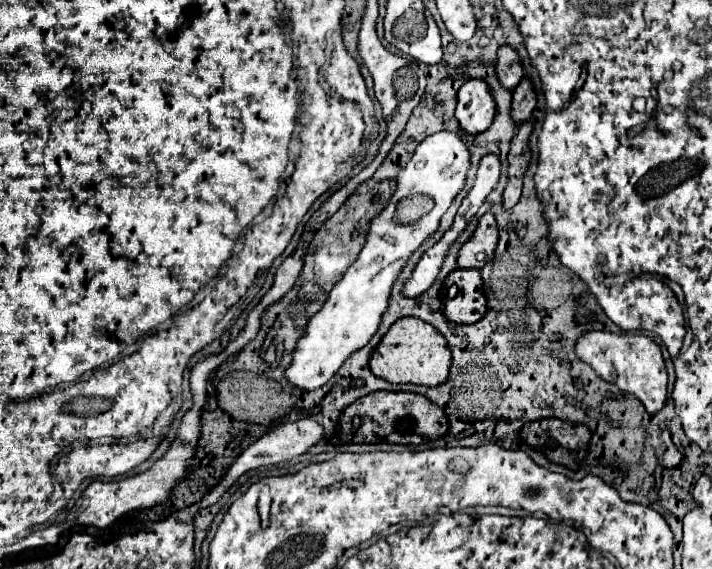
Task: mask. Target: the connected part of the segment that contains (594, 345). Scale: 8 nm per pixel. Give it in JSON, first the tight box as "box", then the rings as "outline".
{"box":[576,332,668,414],"outline":[[[586,332],[576,342],[576,356],[586,362],[602,380],[614,382],[622,392],[634,394],[646,408],[648,414],[656,414],[666,404],[668,374],[662,360],[660,346],[648,336],[610,334],[610,332]]]}

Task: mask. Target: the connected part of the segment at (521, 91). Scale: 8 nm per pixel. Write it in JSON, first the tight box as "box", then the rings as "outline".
{"box":[510,78,536,126],"outline":[[[524,78],[512,92],[512,112],[510,112],[510,116],[512,116],[514,124],[520,126],[520,124],[528,122],[534,106],[536,106],[536,94],[532,90],[530,80]]]}

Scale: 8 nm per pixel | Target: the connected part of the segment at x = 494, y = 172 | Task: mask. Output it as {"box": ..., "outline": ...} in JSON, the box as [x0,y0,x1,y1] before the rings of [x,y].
{"box":[456,154,500,226],"outline":[[[486,154],[482,156],[480,164],[478,164],[478,172],[476,172],[476,178],[474,178],[474,186],[472,190],[466,194],[466,198],[462,200],[460,208],[458,208],[458,214],[456,214],[456,222],[460,222],[462,226],[466,224],[464,220],[464,214],[468,212],[468,208],[480,208],[484,198],[490,194],[490,190],[496,186],[500,178],[500,162],[494,154]]]}

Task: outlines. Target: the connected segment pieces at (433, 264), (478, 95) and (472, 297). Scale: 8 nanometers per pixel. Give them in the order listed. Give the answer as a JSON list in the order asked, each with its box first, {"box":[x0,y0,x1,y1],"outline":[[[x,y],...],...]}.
[{"box":[402,226,458,298],"outline":[[[452,226],[452,230],[448,230],[430,250],[426,250],[422,254],[422,258],[414,266],[410,278],[402,286],[402,294],[404,296],[416,298],[416,296],[420,296],[434,282],[434,278],[436,278],[436,274],[440,270],[440,264],[442,264],[446,252],[448,252],[450,244],[454,242],[456,234],[458,234],[458,230],[456,230],[456,226]]]},{"box":[456,80,496,134],"outline":[[[468,80],[458,90],[456,120],[464,134],[484,132],[496,114],[496,104],[490,94],[490,88],[484,80]]]},{"box":[442,270,486,324],"outline":[[[456,270],[456,286],[458,286],[458,294],[454,298],[444,298],[442,296],[442,312],[446,316],[448,322],[456,322],[456,324],[472,324],[476,320],[480,320],[486,314],[486,298],[482,294],[482,278],[478,270]]]}]

